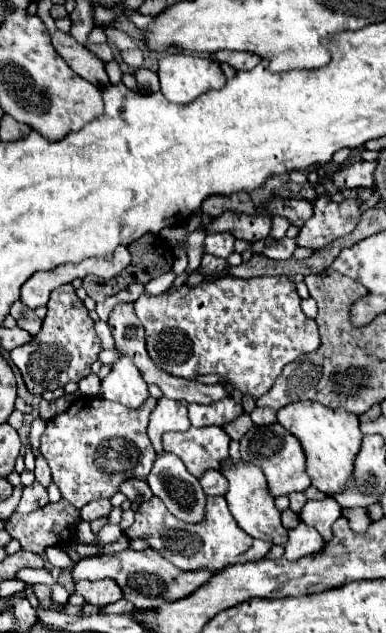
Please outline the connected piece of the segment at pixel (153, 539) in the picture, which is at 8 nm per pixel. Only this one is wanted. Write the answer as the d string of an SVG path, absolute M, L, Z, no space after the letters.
M153 496L151 500L139 504L139 510L135 512L135 522L125 530L125 536L131 540L135 538L147 540L151 550L159 552L163 558L173 562L173 566L177 566L179 570L205 568L205 570L217 572L237 562L257 562L265 558L265 554L271 548L269 542L249 538L249 534L245 534L237 526L235 518L227 508L225 496L207 498L207 516L205 516L205 522L199 522L199 524L187 524L173 518L165 510L165 504L157 496Z

